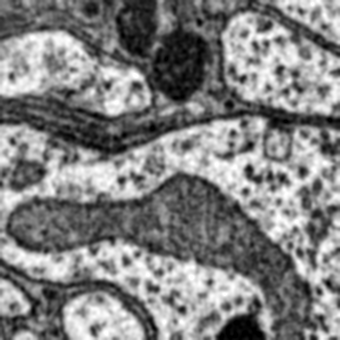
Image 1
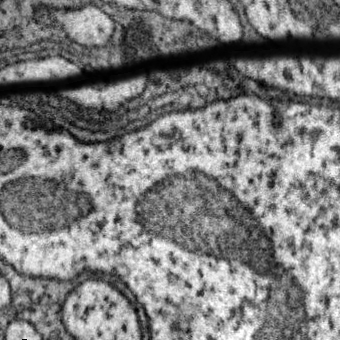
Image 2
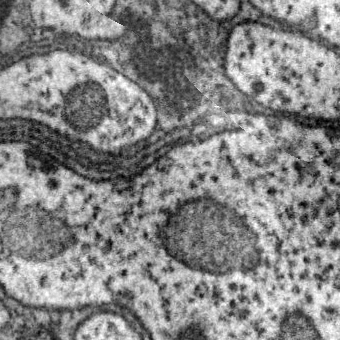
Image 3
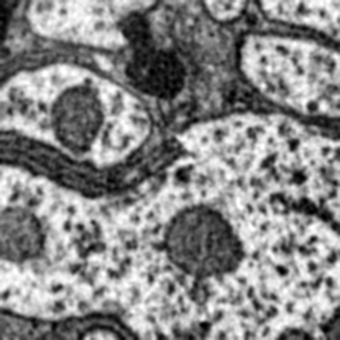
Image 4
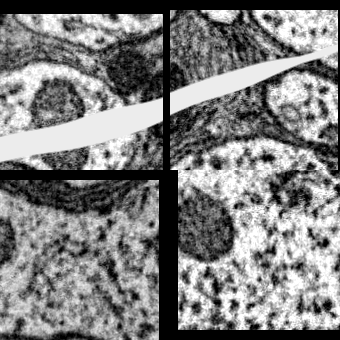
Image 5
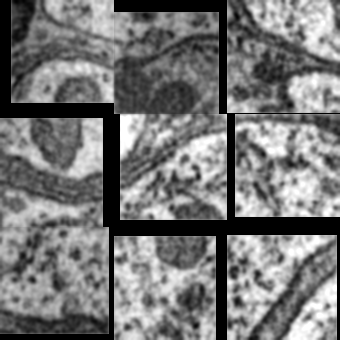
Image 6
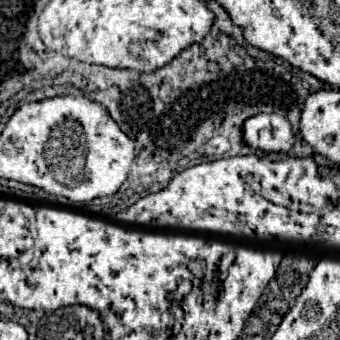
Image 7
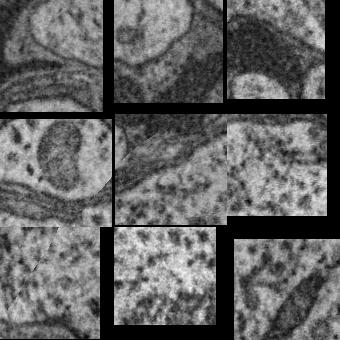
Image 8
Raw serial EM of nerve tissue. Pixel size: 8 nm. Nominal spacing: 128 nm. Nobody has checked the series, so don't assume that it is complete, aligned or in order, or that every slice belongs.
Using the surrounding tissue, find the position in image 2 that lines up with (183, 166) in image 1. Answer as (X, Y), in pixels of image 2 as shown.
(182, 150)

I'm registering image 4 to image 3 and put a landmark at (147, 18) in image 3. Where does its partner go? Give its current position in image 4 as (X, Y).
(151, 14)

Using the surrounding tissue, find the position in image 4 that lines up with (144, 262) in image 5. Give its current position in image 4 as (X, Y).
(159, 255)

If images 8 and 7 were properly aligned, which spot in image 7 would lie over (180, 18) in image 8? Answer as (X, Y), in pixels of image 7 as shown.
(189, 30)

